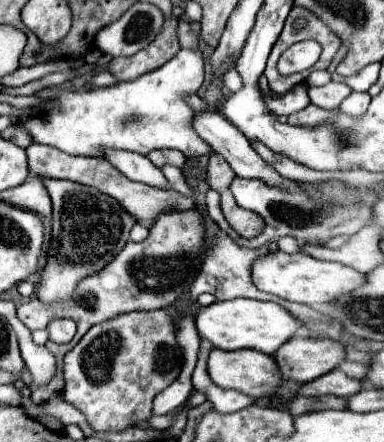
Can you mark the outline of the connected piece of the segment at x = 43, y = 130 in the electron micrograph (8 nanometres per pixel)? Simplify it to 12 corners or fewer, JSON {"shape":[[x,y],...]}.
{"shape":[[203,54],[133,82],[61,92],[59,110],[27,122],[35,142],[101,158],[211,148],[185,98]]}

